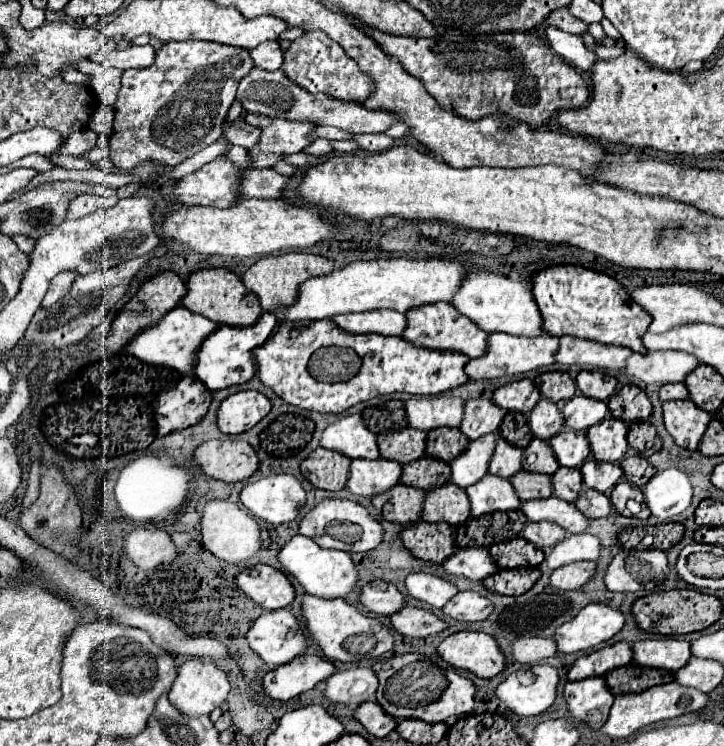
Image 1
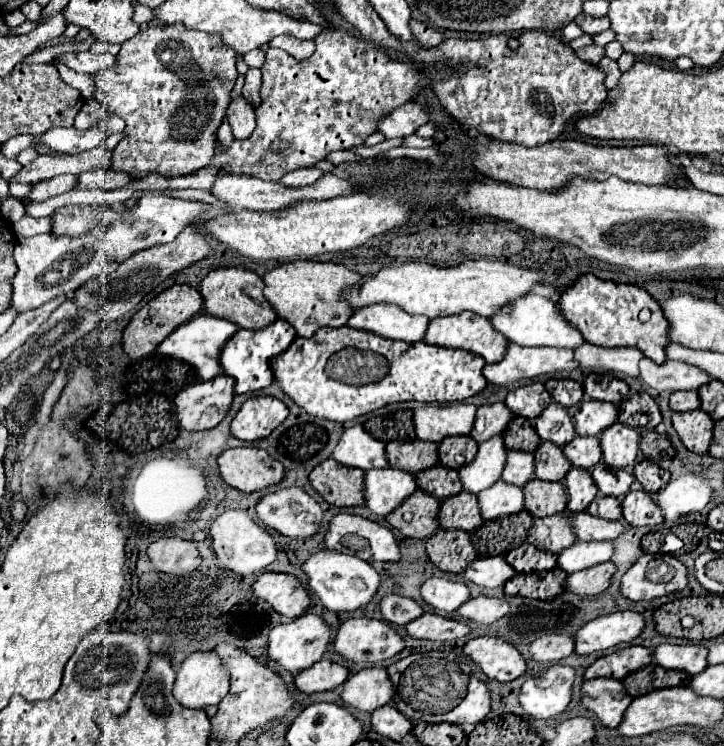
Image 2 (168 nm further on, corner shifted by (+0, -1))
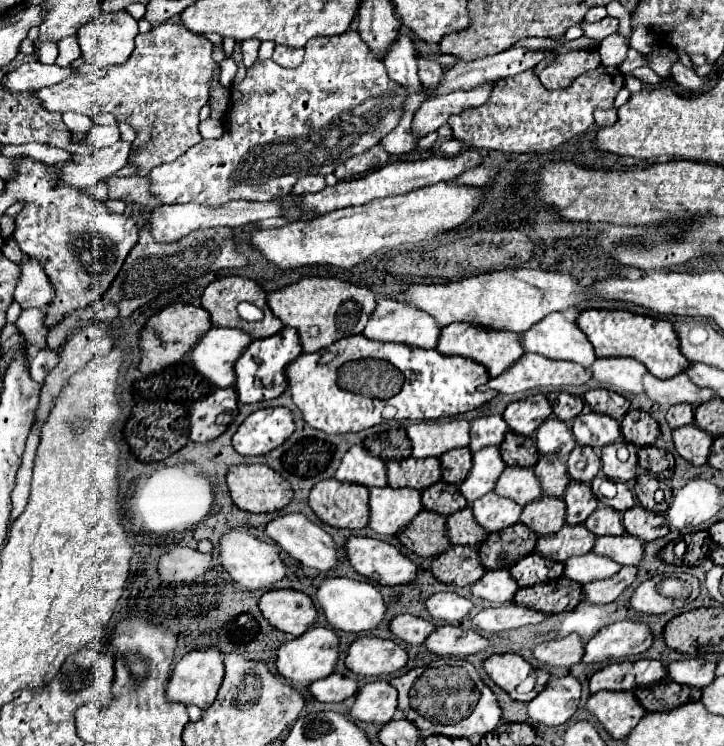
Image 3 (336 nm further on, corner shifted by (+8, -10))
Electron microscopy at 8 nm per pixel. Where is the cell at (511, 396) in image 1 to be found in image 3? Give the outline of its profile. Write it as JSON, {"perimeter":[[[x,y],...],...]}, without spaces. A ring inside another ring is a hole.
{"perimeter":[[[530,395],[522,401],[510,403],[504,411],[504,421],[514,433],[534,435],[534,431],[552,415],[552,407],[544,395]]]}

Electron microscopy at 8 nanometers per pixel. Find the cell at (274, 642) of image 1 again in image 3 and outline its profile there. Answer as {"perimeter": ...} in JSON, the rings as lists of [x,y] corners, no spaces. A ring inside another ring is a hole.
{"perimeter":[[[314,625],[304,635],[296,637],[296,639],[290,639],[284,645],[280,645],[280,649],[278,649],[278,671],[280,671],[282,677],[290,679],[292,683],[310,685],[312,681],[324,679],[330,673],[334,673],[338,655],[340,655],[338,635],[332,629],[328,629],[328,627]]]}

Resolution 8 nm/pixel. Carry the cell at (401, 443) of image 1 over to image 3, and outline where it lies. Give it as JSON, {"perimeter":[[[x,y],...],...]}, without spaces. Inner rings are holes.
{"perimeter":[[[436,457],[426,459],[402,459],[402,461],[388,461],[388,485],[394,489],[412,487],[424,491],[426,487],[438,483],[440,475],[440,461]]]}

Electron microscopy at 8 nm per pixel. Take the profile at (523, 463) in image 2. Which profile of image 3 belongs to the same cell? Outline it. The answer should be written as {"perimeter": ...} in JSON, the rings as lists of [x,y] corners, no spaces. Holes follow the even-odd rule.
{"perimeter":[[[506,467],[494,491],[502,497],[520,503],[522,507],[530,501],[538,501],[538,497],[544,495],[538,477],[534,477],[534,471],[522,467]]]}

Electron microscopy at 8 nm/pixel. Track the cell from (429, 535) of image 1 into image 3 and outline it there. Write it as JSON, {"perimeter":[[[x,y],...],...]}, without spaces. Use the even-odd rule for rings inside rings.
{"perimeter":[[[452,545],[446,553],[434,559],[432,573],[438,581],[446,585],[466,587],[476,583],[486,573],[486,569],[480,563],[476,547]]]}

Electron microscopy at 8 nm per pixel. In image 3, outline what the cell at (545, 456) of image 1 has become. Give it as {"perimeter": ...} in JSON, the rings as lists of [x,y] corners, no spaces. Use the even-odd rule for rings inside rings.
{"perimeter":[[[542,455],[538,465],[534,467],[534,473],[542,483],[544,495],[550,497],[562,497],[570,483],[566,463],[560,463],[556,455]]]}

